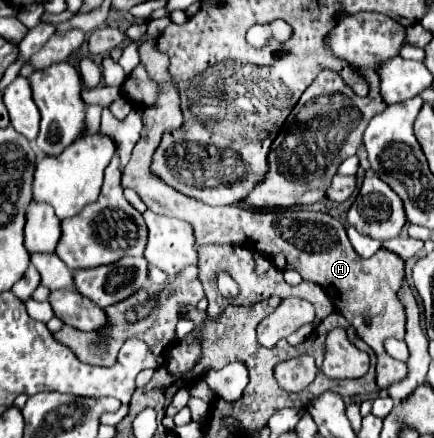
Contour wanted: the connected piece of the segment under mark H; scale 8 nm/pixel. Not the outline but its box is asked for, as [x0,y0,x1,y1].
[122,38,408,390]

